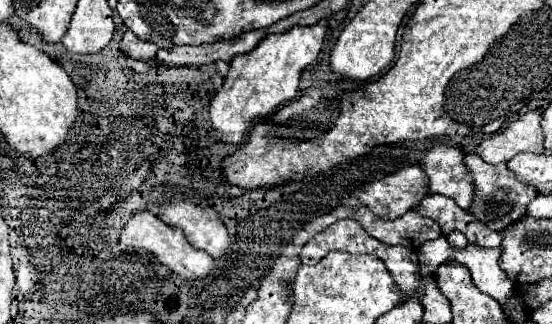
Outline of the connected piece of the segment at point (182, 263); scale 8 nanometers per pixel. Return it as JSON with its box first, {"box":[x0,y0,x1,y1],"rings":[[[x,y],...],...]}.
{"box":[119,212,215,280],"rings":[[[137,212],[135,216],[131,216],[131,220],[125,224],[121,236],[119,236],[119,244],[123,250],[127,248],[141,248],[141,250],[147,250],[151,252],[161,264],[165,264],[171,272],[187,278],[187,280],[201,280],[205,278],[209,272],[215,270],[215,260],[203,252],[203,250],[195,250],[185,234],[175,228],[175,226],[169,226],[165,224],[159,216],[151,214],[151,212]]]}

